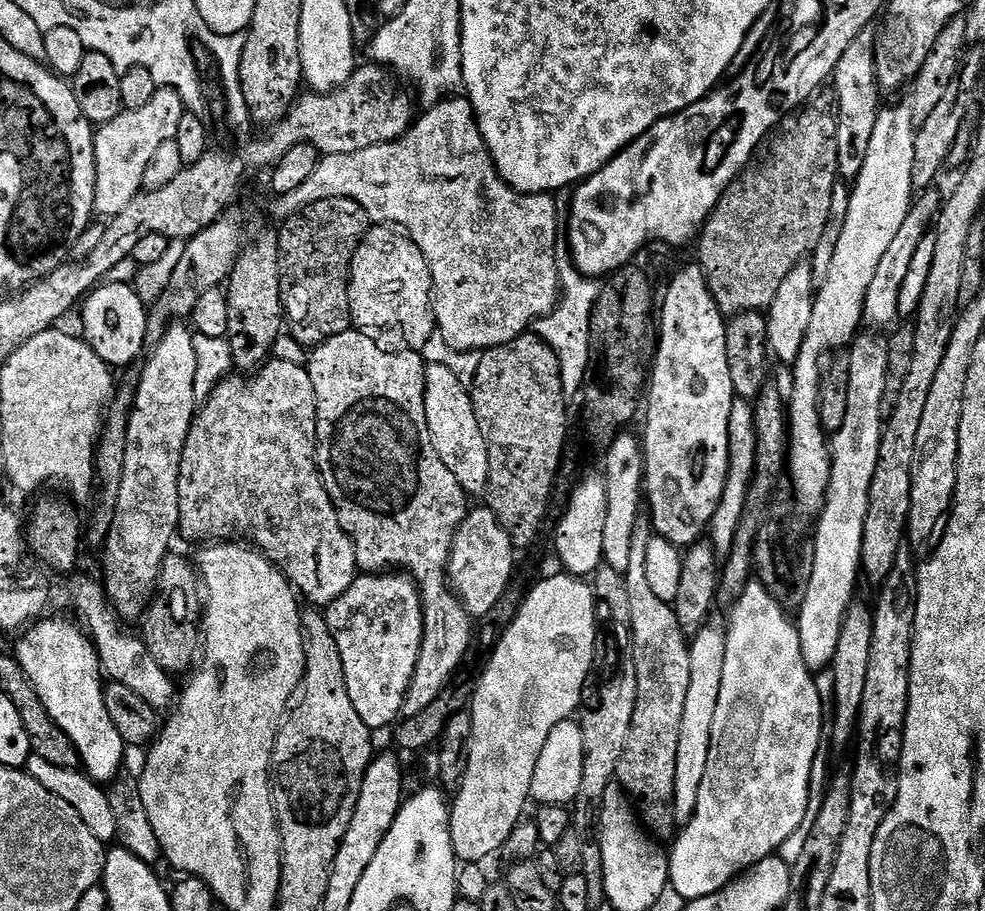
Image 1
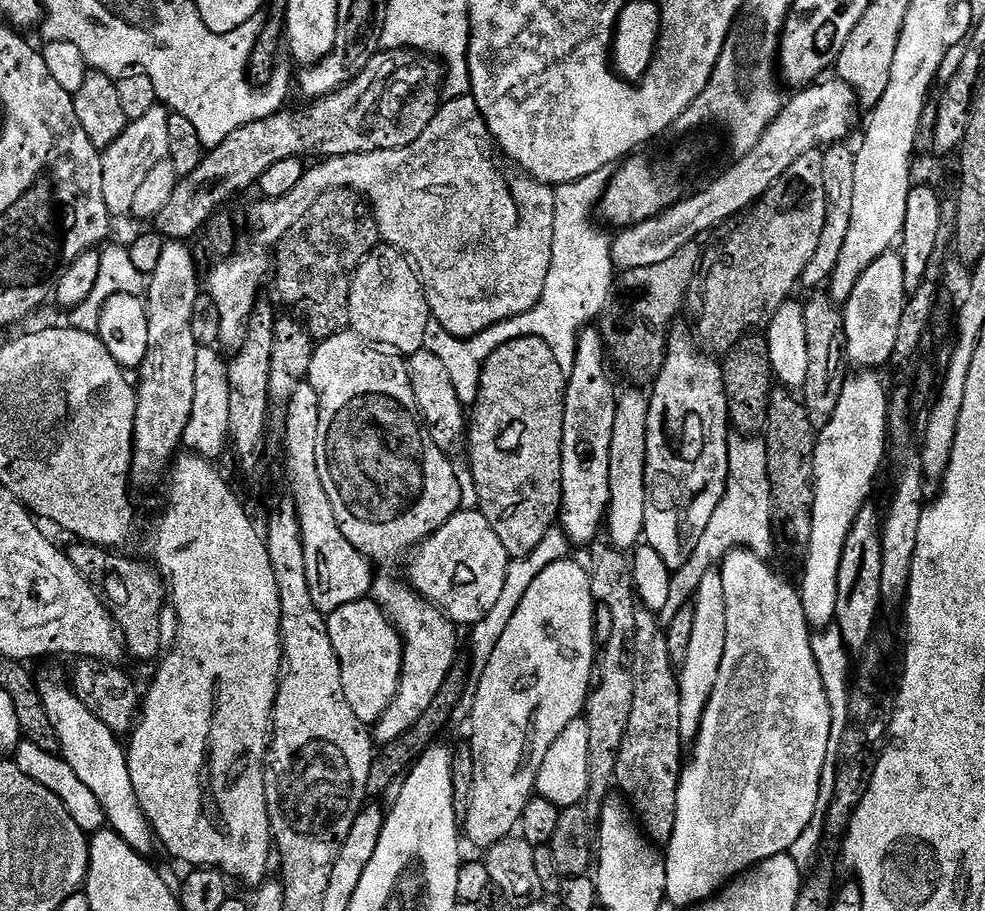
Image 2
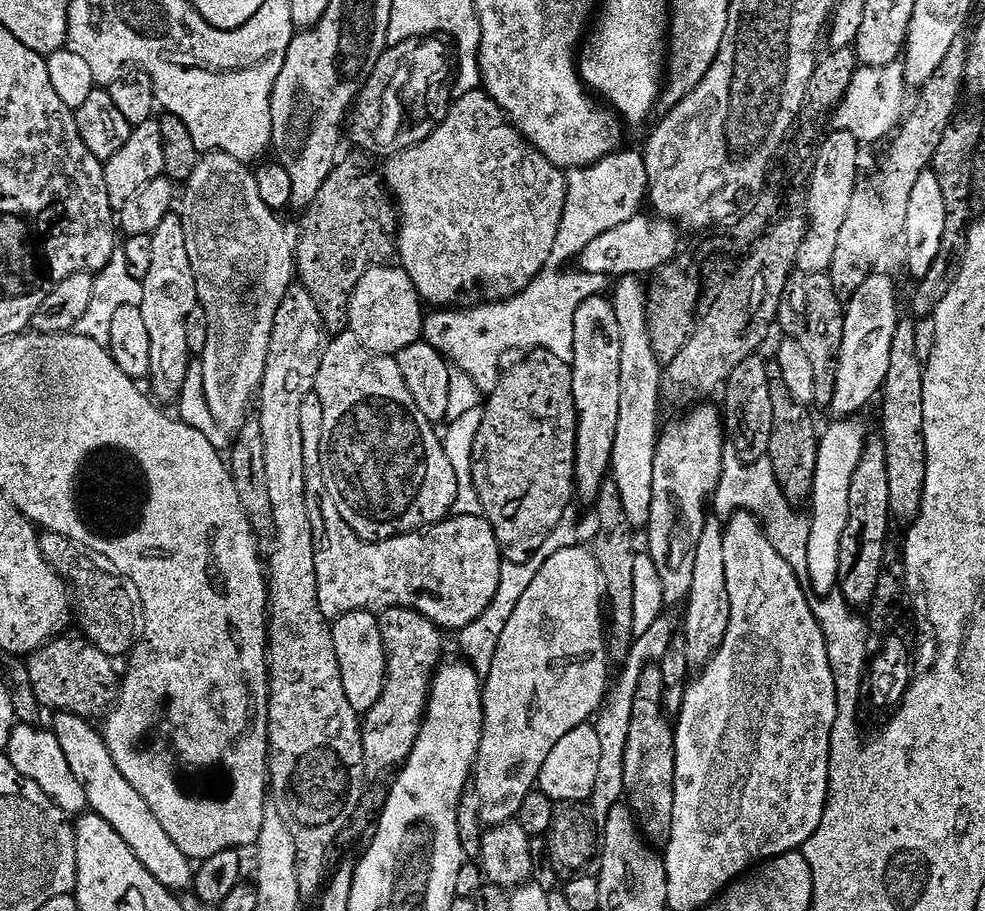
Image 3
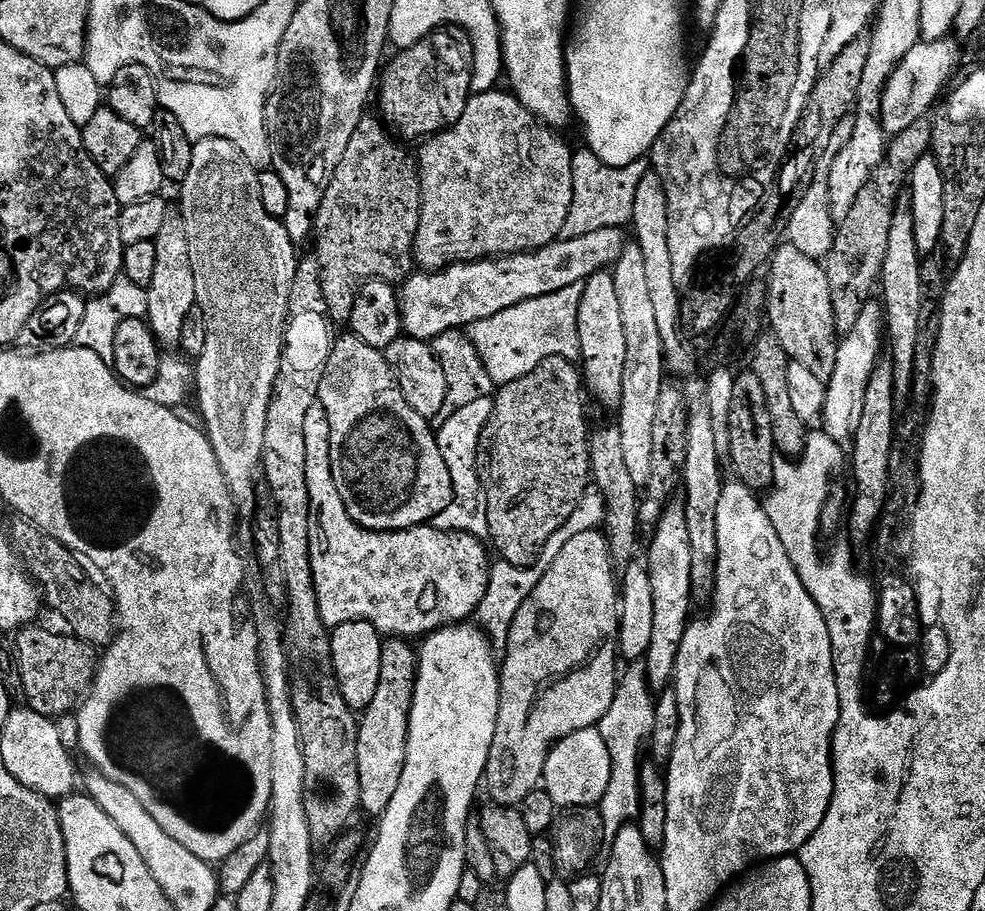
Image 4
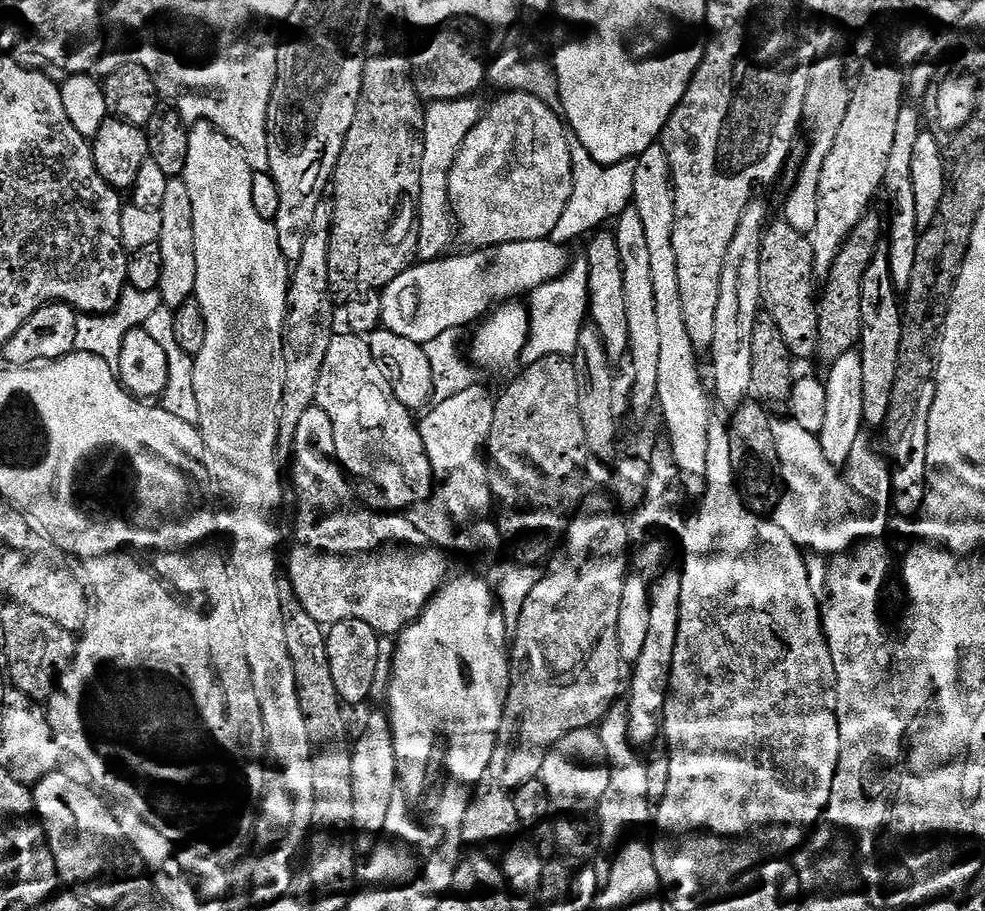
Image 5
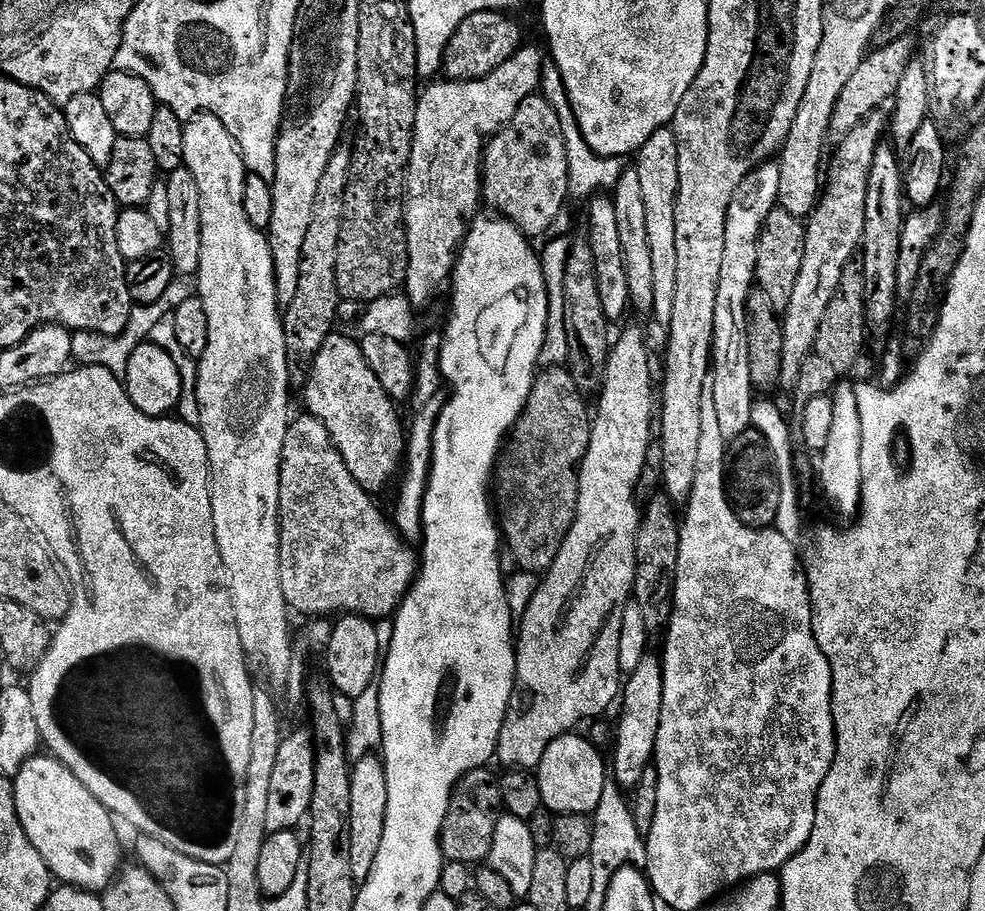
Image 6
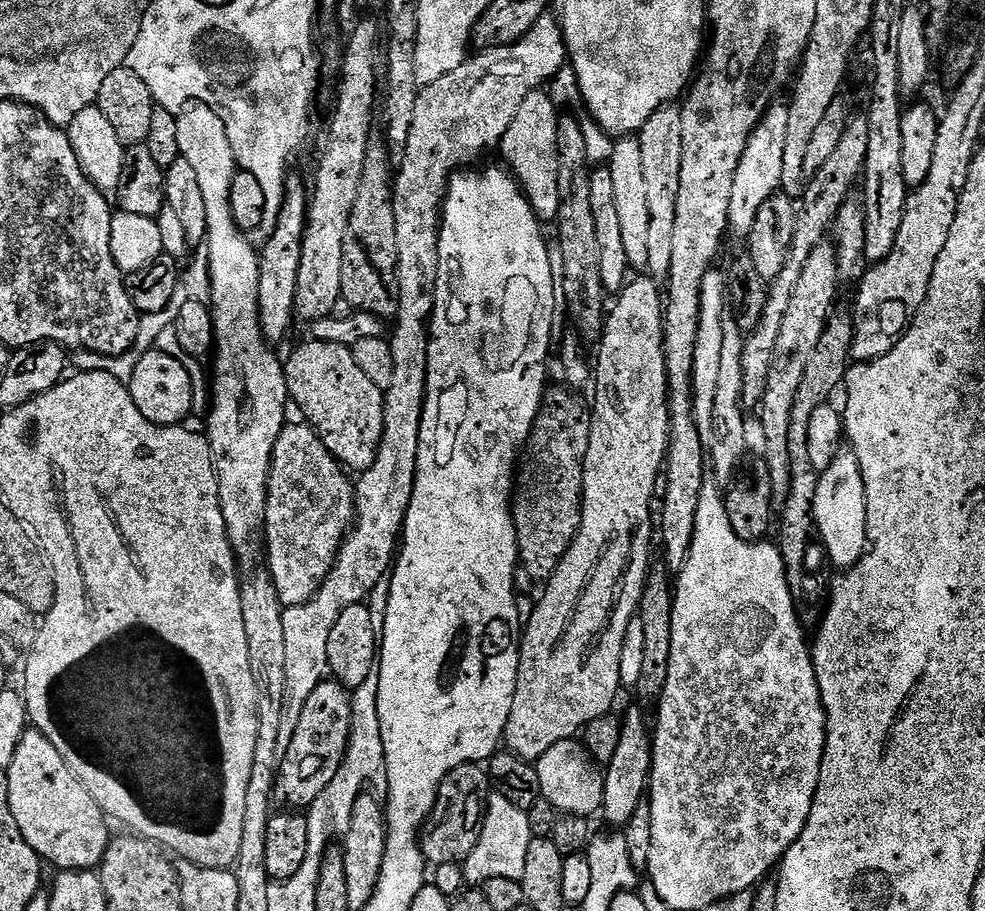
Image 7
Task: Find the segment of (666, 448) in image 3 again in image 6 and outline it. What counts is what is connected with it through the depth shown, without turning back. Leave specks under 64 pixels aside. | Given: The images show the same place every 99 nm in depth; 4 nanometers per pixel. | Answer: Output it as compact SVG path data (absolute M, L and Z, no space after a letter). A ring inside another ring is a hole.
M649 654L638 662L638 670L634 670L623 681L622 704L624 700L624 713L620 721L614 724L614 749L610 754L610 772L615 783L624 790L634 790L642 779L646 768L654 764L656 743L658 742L658 726L662 722L662 690L664 689L664 662L659 655Z

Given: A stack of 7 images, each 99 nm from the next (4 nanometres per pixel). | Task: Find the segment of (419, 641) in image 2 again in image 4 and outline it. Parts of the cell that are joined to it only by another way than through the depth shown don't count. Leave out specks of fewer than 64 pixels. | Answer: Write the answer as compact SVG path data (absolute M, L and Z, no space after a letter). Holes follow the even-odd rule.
M388 638L382 646L382 674L378 674L378 691L370 706L366 706L358 720L356 730L356 761L360 783L360 808L373 818L384 815L390 806L402 770L406 766L408 745L408 719L412 713L412 699L416 689L416 662L418 652L404 638Z

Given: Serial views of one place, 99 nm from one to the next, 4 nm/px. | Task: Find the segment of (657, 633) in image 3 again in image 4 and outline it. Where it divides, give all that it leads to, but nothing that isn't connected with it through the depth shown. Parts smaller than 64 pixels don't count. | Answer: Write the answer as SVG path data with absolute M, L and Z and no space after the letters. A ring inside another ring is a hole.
M641 658L631 661L625 672L619 675L614 692L614 701L606 714L602 716L597 728L606 750L610 754L611 776L606 786L606 793L598 805L603 822L603 845L610 848L618 830L629 825L639 817L640 806L640 769L641 754L644 754L645 744L649 741L654 728L655 701L648 684L646 664Z

